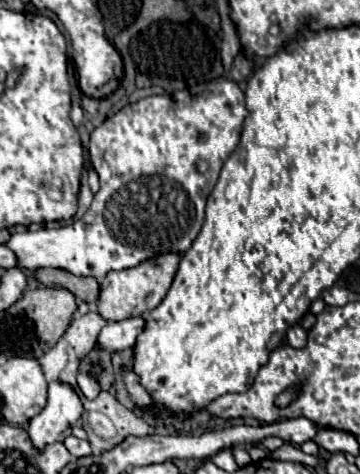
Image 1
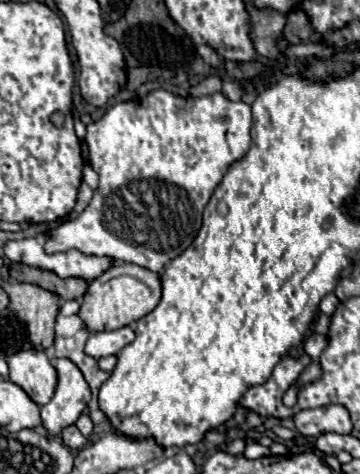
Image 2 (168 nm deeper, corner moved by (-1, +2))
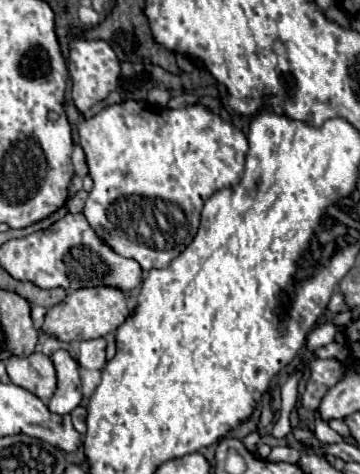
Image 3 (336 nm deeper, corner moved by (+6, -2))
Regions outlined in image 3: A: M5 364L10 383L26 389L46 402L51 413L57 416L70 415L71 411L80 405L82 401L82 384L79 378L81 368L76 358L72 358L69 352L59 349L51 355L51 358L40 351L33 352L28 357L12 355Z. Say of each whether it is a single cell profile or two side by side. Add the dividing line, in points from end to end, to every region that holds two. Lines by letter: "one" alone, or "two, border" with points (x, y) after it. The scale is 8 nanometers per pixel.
A: two, border (50, 358), (55, 371), (55, 390), (46, 402)

